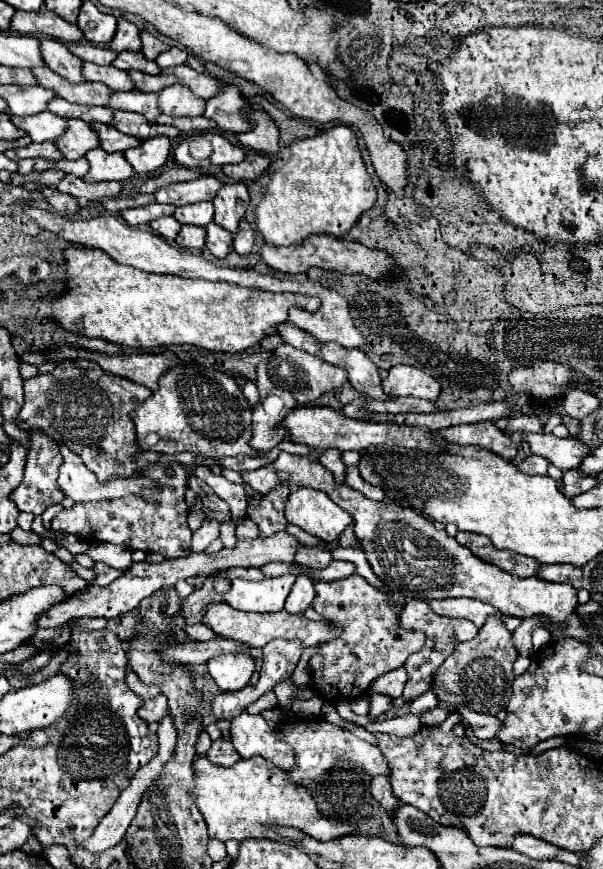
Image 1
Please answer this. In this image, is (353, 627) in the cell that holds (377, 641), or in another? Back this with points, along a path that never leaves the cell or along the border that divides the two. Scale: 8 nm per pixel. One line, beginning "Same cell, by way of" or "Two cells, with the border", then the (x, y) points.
Same cell, by way of (367, 633)

